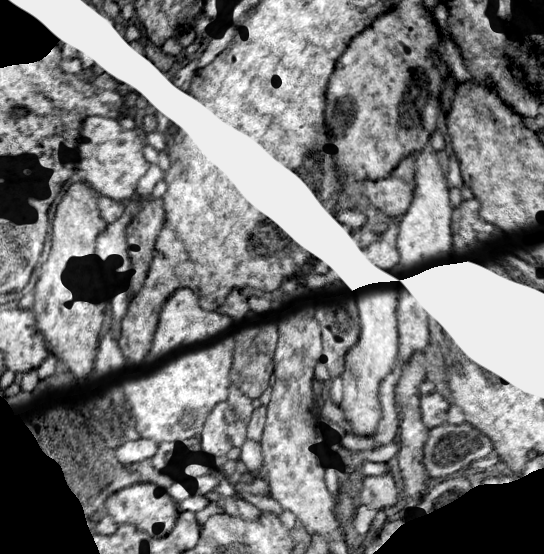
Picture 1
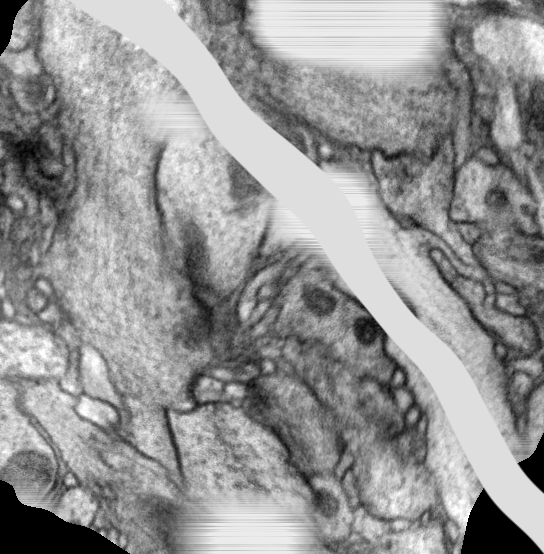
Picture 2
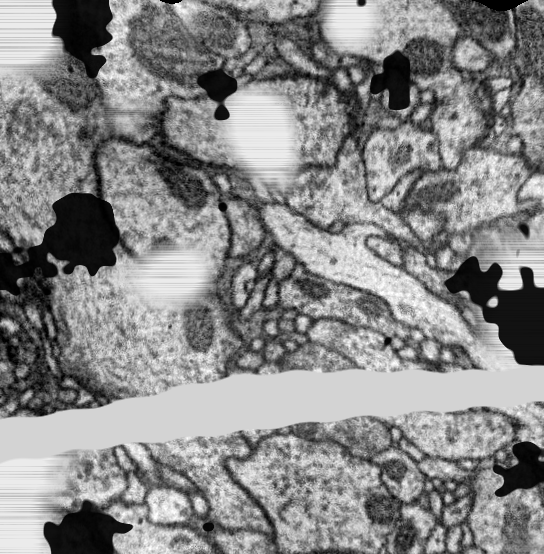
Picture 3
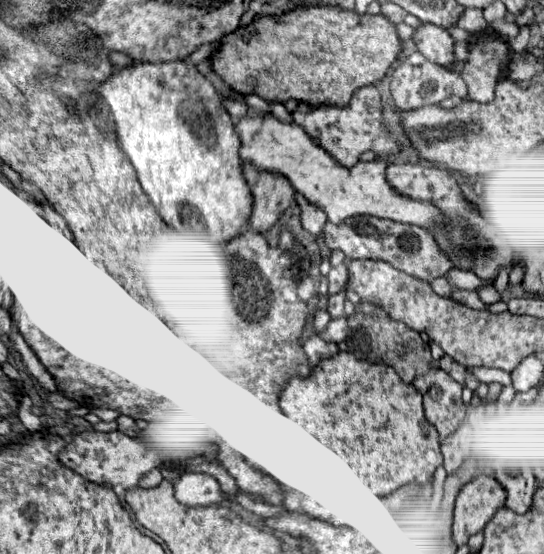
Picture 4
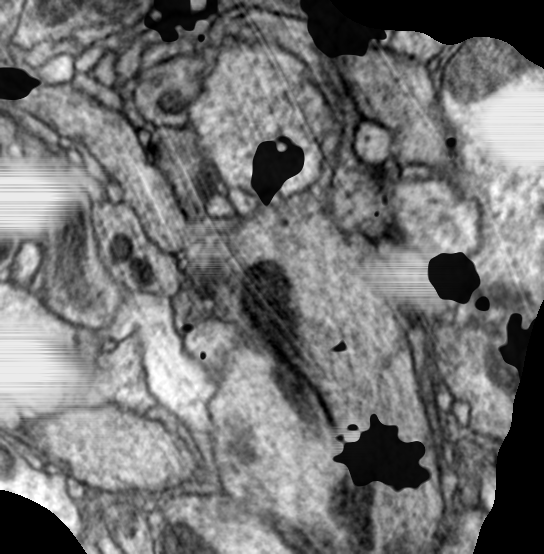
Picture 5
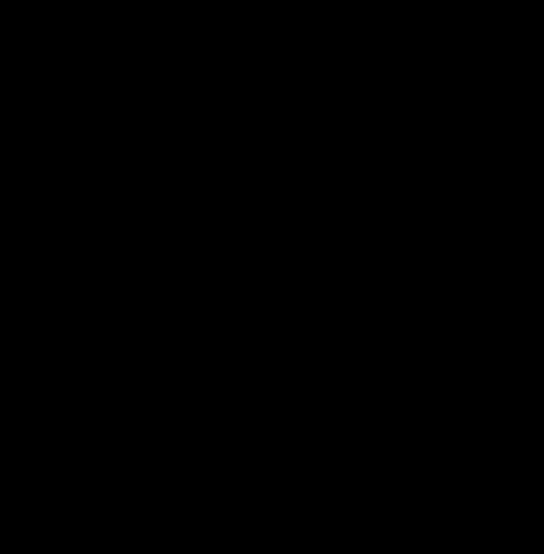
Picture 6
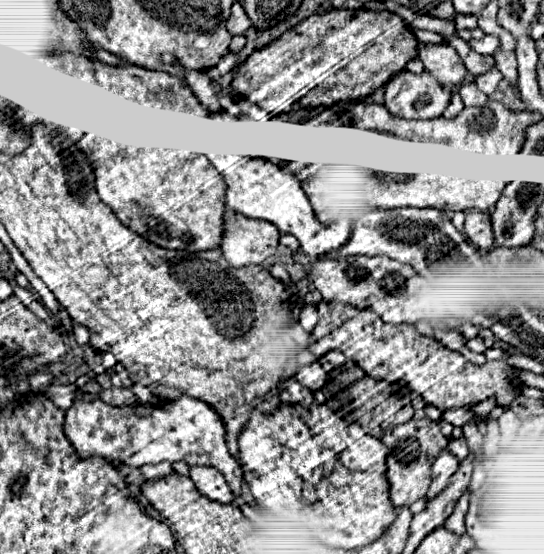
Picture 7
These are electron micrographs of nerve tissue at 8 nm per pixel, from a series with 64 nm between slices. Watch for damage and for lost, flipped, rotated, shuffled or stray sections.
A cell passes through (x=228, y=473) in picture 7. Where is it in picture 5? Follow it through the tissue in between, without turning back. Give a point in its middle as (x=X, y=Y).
(x=424, y=214)

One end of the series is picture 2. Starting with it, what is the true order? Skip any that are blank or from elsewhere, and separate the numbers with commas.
2, 3, 1, 4, 5, 7

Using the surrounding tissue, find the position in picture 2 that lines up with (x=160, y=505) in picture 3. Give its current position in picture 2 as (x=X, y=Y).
(x=92, y=407)

